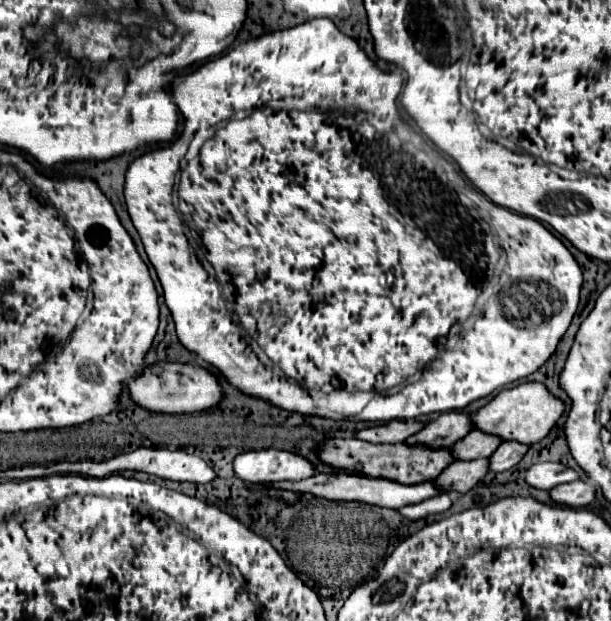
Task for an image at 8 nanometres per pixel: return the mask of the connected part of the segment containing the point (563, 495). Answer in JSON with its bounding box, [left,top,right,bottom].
[549,480,595,508]

